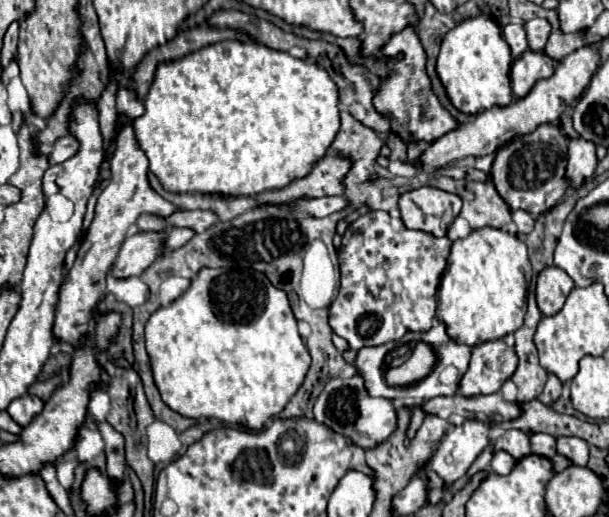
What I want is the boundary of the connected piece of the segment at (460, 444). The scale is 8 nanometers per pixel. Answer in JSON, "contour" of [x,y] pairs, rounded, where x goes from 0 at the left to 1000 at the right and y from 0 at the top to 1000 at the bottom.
{"contour":[[[777,809],[764,812],[757,824],[741,824],[731,836],[731,843],[721,855],[721,867],[714,870],[711,886],[704,890],[708,909],[714,909],[731,928],[731,940],[741,940],[747,928],[764,921],[764,913],[770,909],[777,890],[793,874],[796,863],[803,863],[803,855],[806,855],[803,836],[806,836],[803,820],[796,820],[793,812],[777,812]]]}

